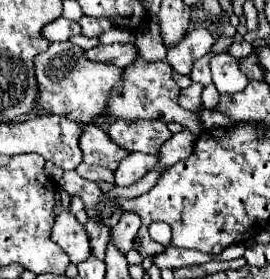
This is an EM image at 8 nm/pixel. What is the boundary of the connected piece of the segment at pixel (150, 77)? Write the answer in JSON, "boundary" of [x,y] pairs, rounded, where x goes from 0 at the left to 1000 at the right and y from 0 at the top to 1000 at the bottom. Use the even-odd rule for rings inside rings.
{"boundary":[[[519,190],[511,204],[496,211],[496,226],[481,240],[459,247],[459,269],[452,269],[452,290],[415,319],[407,333],[407,362],[393,369],[393,419],[407,434],[519,434],[519,427],[593,427],[607,441],[630,441],[630,434],[659,434],[674,441],[681,455],[696,455],[719,484],[741,484],[748,477],[748,455],[741,455],[741,427],[726,405],[711,398],[689,398],[674,391],[652,355],[659,355],[659,305],[652,290],[637,283],[637,240],[615,226],[615,219],[541,219]]]}

